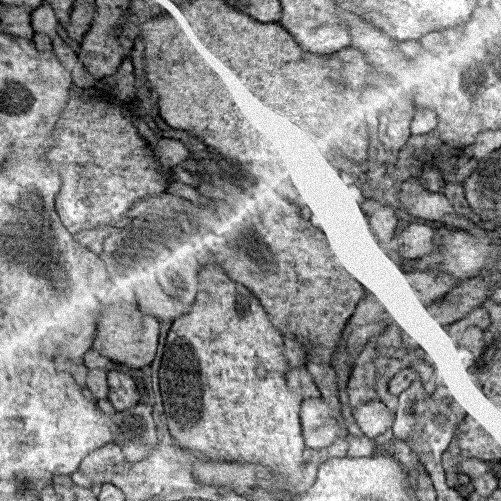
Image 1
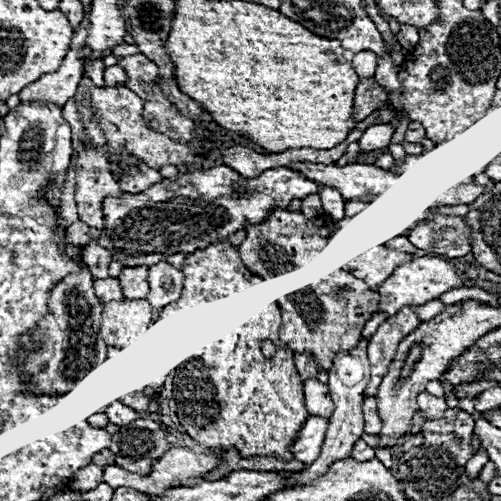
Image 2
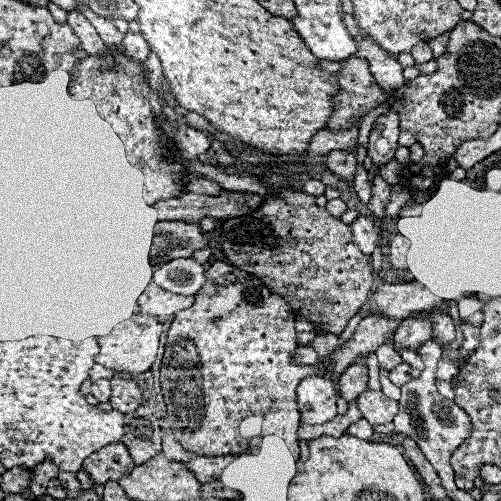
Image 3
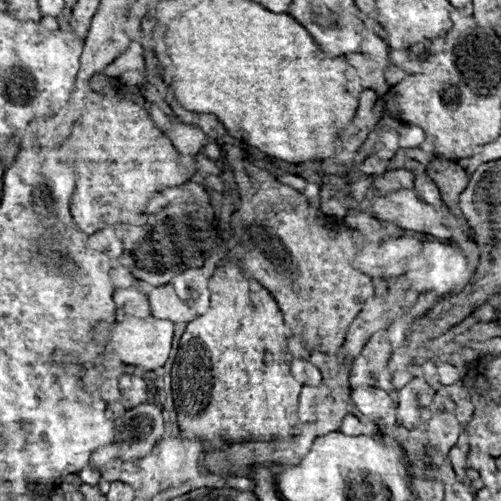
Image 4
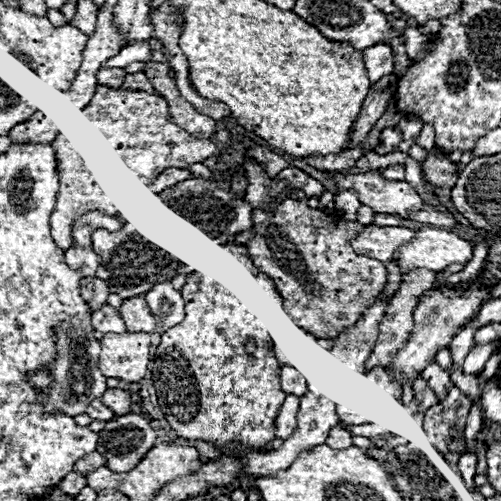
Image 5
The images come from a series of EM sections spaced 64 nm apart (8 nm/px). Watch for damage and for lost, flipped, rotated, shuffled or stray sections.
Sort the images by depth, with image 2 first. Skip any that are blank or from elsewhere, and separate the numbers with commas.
2, 5, 4, 1, 3

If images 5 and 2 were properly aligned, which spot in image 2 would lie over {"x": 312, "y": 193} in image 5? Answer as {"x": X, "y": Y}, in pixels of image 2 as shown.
{"x": 297, "y": 190}

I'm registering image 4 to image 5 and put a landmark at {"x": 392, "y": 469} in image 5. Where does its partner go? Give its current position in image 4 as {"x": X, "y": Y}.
{"x": 395, "y": 457}

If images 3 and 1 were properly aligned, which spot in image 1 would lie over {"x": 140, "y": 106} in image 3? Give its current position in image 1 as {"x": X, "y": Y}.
{"x": 129, "y": 127}

